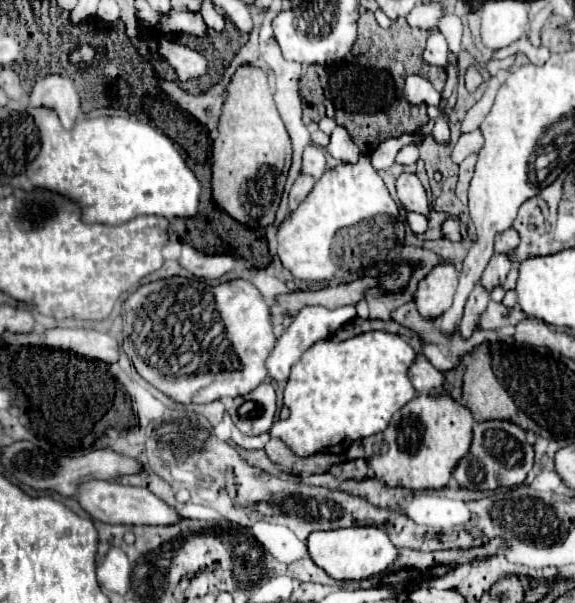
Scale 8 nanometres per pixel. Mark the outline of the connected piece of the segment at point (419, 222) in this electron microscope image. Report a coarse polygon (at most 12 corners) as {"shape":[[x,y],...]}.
{"shape":[[407,210],[407,224],[415,234],[427,230],[427,218]]}

